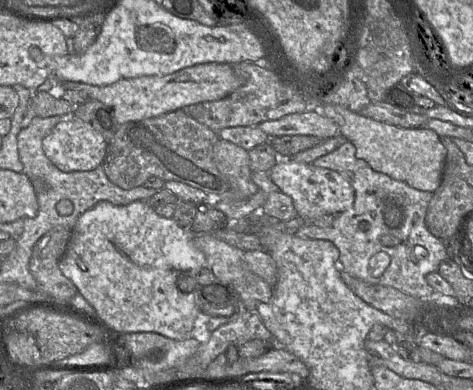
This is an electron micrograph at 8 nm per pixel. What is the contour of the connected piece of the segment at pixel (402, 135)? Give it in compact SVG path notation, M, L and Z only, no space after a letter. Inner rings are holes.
M322 104L322 113L340 127L340 134L356 147L356 157L365 160L373 170L403 181L409 186L434 192L442 181L447 150L432 129L402 128L350 111L338 104Z

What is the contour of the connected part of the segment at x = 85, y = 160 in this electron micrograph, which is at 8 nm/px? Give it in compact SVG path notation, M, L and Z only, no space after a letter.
M67 117L56 124L42 141L48 159L61 171L90 171L104 162L108 142L89 124L75 117Z

